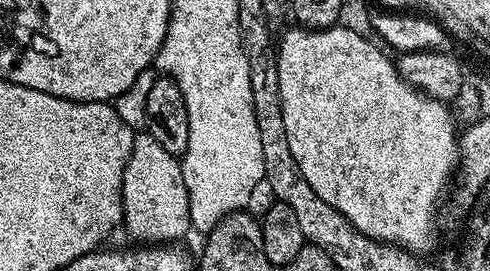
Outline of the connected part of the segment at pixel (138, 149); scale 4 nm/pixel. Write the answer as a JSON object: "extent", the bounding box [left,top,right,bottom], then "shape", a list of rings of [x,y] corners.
{"extent":[122,132,191,245],"shape":[[[139,132],[133,141],[132,153],[122,178],[122,225],[142,245],[165,245],[179,242],[191,230],[188,213],[187,186],[184,185],[181,162],[150,132]]]}

